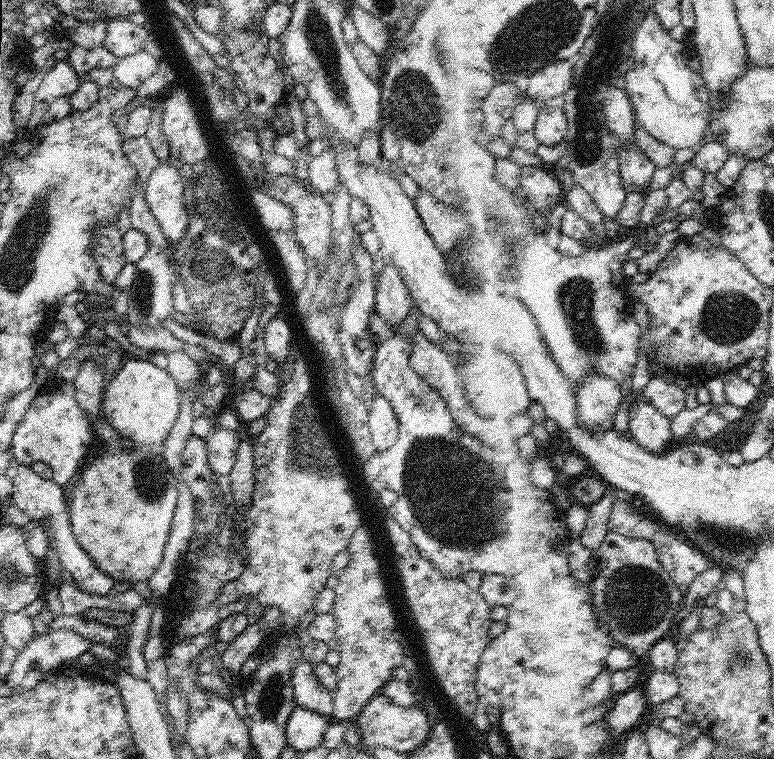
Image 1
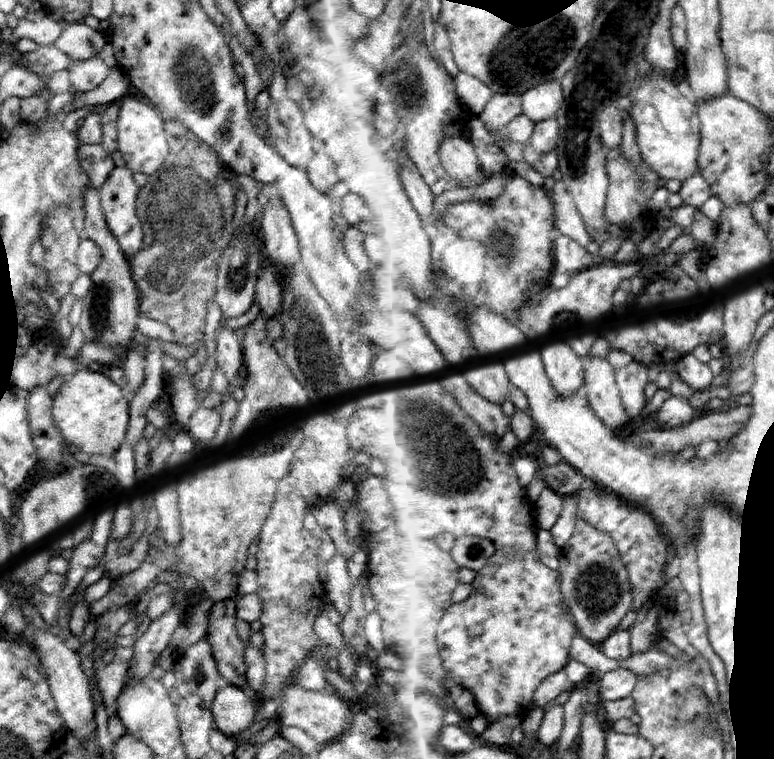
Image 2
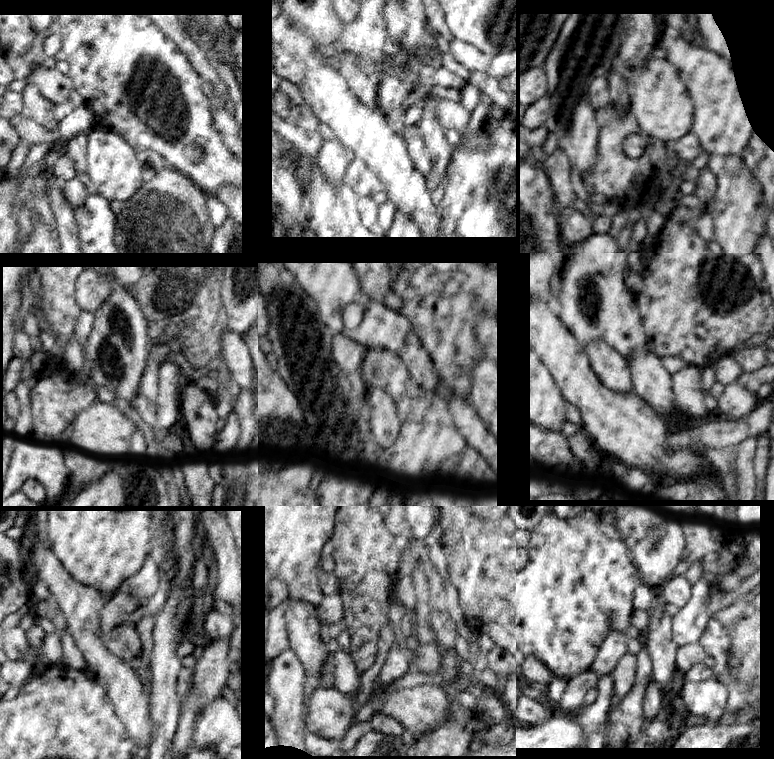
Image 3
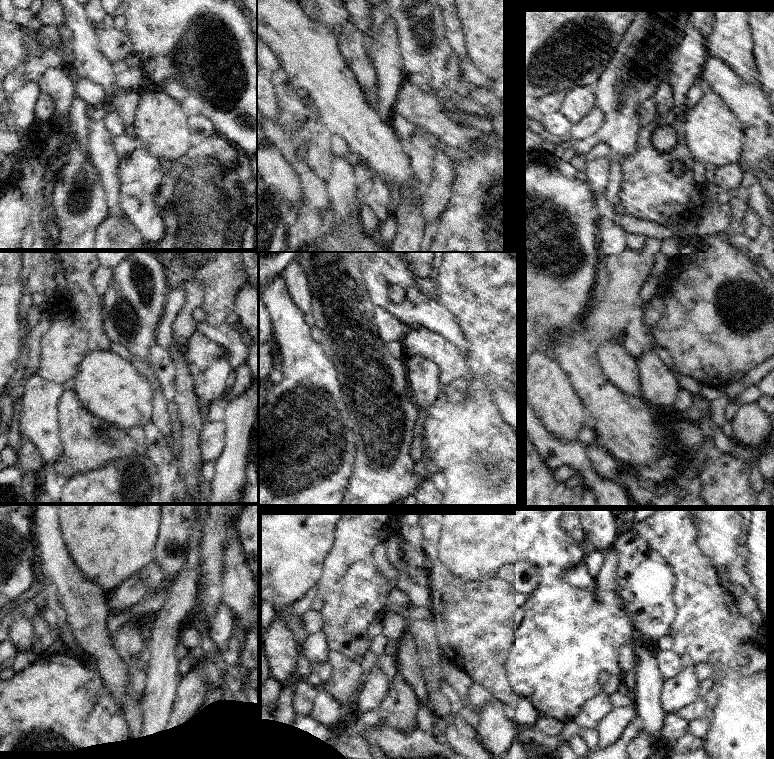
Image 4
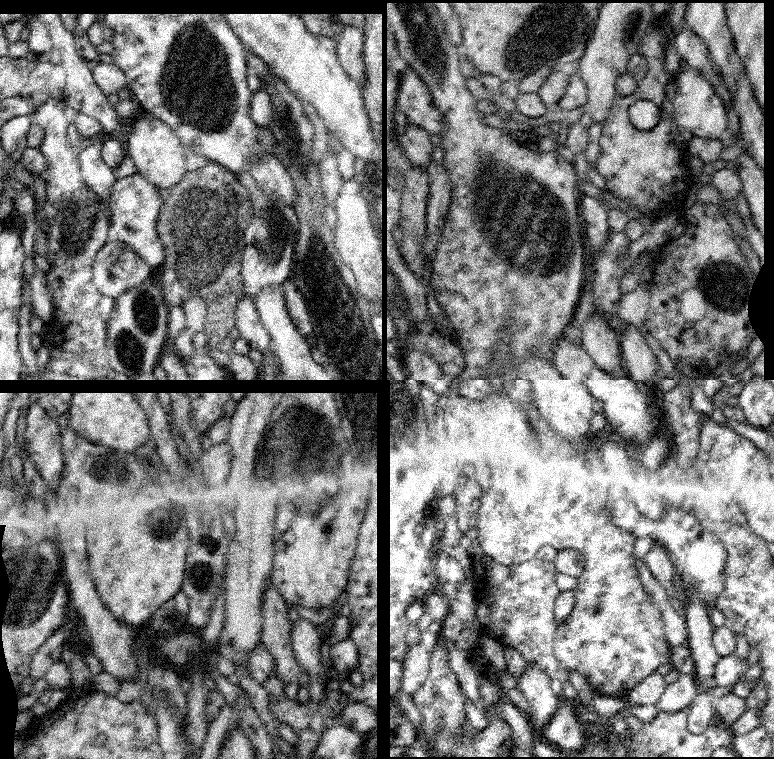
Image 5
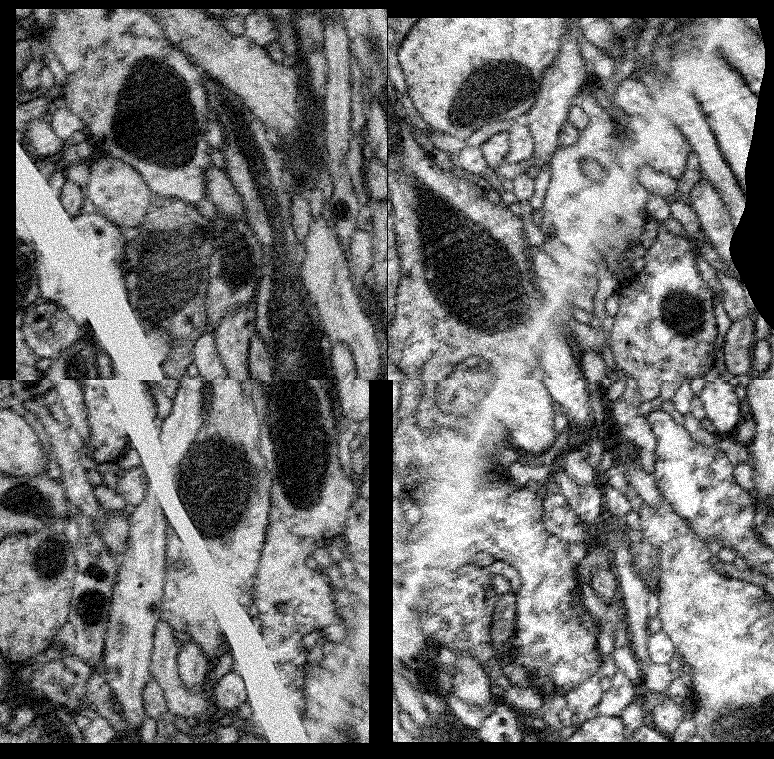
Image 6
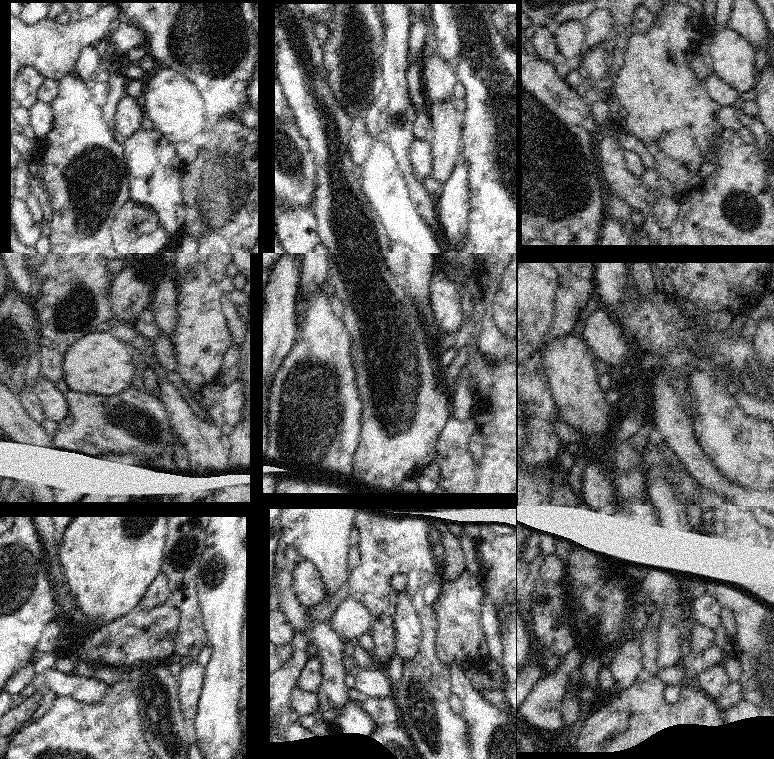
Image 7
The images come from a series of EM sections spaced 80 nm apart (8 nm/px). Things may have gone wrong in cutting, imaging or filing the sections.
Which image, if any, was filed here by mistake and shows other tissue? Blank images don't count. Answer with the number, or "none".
none

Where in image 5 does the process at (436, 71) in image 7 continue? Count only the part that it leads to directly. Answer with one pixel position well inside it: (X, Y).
(415, 144)

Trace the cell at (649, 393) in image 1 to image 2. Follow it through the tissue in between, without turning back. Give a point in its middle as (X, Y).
(631, 381)

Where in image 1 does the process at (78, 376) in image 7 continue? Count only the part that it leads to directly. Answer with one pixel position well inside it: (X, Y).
(142, 402)

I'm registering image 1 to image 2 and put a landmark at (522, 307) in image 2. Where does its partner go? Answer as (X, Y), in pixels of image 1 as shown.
(533, 283)

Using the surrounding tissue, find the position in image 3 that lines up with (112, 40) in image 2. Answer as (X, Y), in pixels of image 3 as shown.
(70, 74)

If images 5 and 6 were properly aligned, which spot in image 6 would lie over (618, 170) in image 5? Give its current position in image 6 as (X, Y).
(565, 225)

